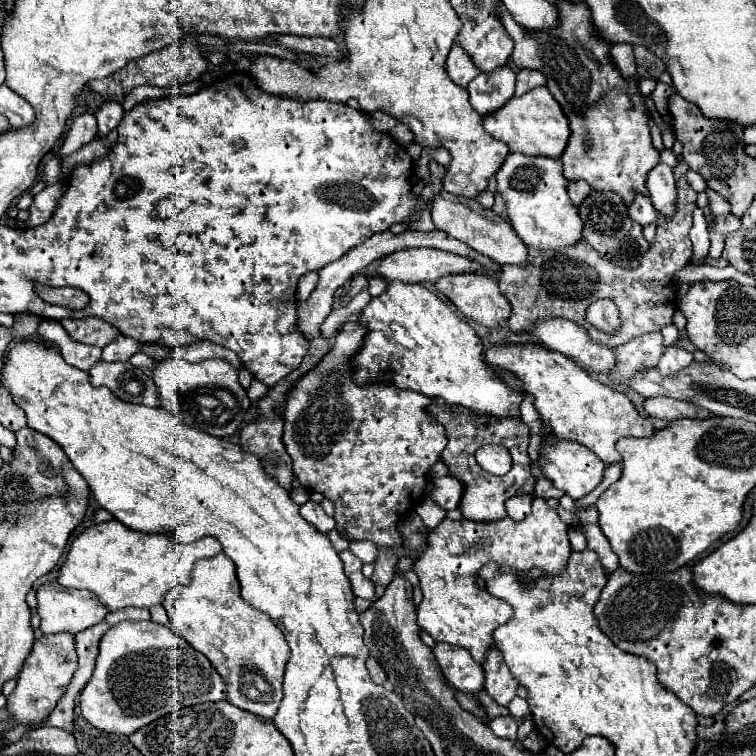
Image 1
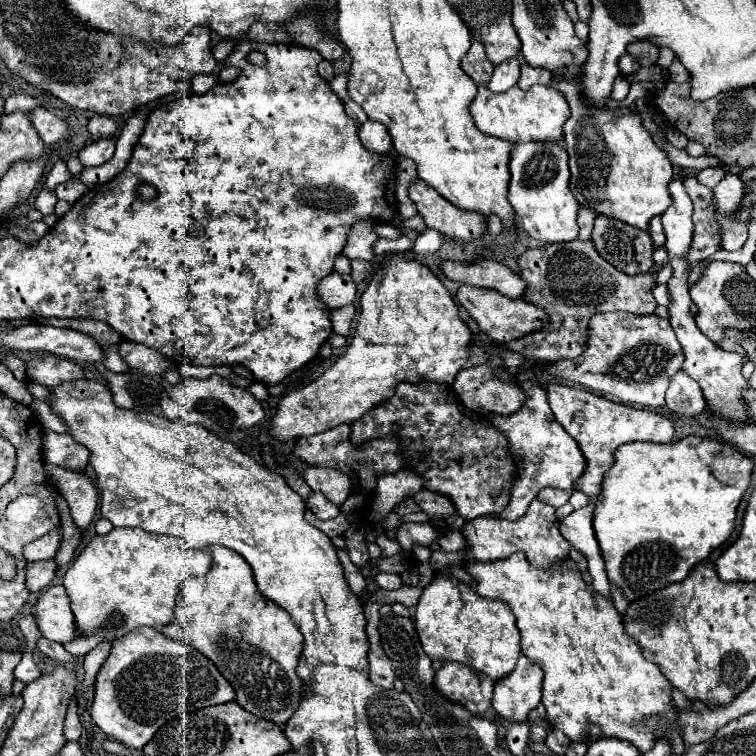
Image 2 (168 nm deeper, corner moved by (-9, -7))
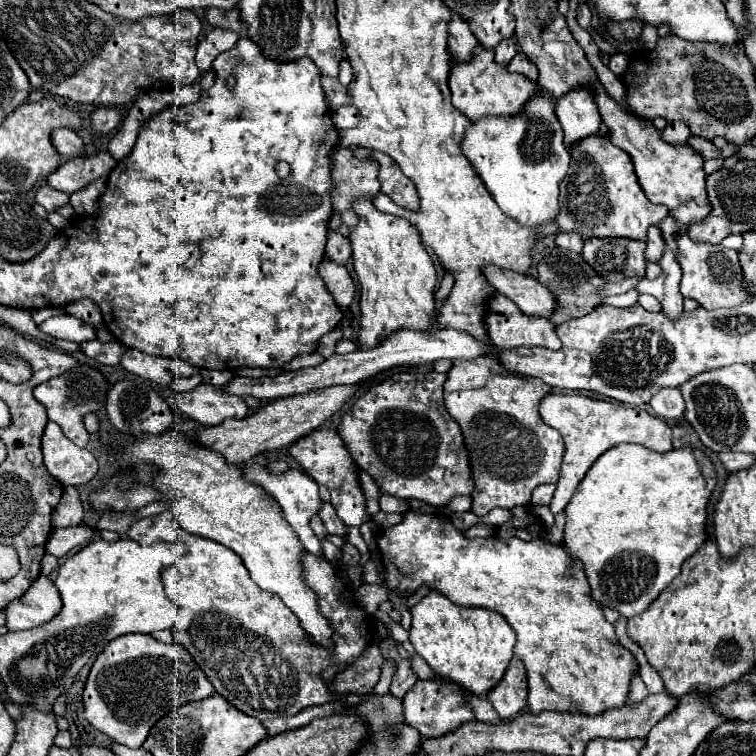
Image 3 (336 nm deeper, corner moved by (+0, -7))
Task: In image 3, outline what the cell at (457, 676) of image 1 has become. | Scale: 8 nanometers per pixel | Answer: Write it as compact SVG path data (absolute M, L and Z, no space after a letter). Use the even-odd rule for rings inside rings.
M441 677L425 679L425 681L419 679L403 697L403 721L411 727L417 727L417 731L425 739L441 737L447 731L455 731L463 723L469 723L471 719L475 719L475 713L467 695L469 691L465 691L461 685L447 679L441 679Z

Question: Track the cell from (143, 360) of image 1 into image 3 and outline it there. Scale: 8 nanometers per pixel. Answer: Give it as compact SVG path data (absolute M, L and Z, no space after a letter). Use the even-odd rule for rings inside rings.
M200 374L197 375L193 375L191 377L180 377L177 379L174 379L169 387L177 392L177 393L181 393L181 392L187 392L187 391L191 391L193 390L197 385L199 385L199 383L202 382L202 377Z

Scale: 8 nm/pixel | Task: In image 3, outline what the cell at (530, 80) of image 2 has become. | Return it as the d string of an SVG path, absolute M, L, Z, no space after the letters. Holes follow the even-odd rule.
M517 53L517 55L511 59L511 63L507 65L507 69L509 69L511 73L521 73L521 75L525 75L525 77L531 79L531 81L537 79L537 67L531 65L531 61L529 61L523 53Z

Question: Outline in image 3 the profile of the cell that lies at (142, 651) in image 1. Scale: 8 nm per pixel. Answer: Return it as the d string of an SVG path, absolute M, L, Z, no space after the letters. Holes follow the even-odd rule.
M123 635L97 655L83 691L87 721L127 747L141 747L149 729L173 709L205 699L215 689L193 661L189 651L177 643L161 643L151 635Z

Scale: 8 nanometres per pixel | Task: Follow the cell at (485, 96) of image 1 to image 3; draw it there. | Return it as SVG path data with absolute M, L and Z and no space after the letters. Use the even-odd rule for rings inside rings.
M511 37L511 39L505 39L499 47L495 47L495 63L507 67L509 61L513 59L513 55L517 53L517 47L515 47L515 45L517 45L517 43L515 43L515 39Z

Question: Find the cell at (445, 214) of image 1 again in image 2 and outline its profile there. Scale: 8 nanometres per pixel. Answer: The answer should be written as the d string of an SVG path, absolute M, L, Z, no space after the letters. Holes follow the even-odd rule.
M422 179L410 183L408 197L414 201L426 227L430 229L462 241L478 241L486 231L486 219L482 215L454 207Z

